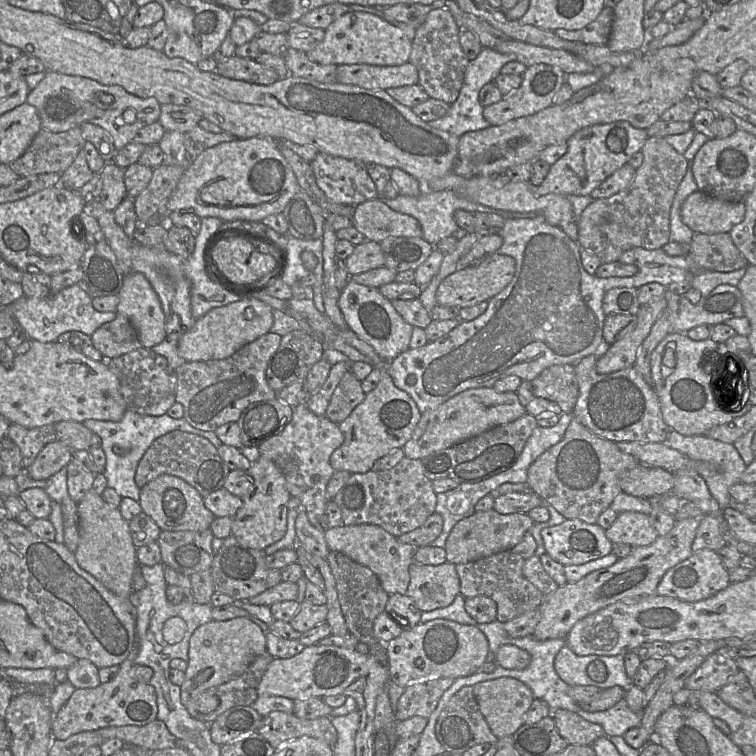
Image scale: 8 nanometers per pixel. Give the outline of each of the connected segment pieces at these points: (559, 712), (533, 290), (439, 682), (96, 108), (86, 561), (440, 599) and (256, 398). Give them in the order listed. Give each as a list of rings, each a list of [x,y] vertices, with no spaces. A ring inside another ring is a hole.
[[[557,709],[551,712],[551,716],[557,731],[570,745],[591,746],[596,739],[605,736],[604,730],[600,725],[586,721],[578,714],[569,710]]]
[[[421,185],[418,196],[399,194],[396,198],[380,198],[396,212],[407,214],[421,225],[422,238],[435,246],[440,240],[452,236],[459,227],[454,219],[456,210],[467,212],[496,213],[506,221],[497,233],[503,243],[498,253],[512,257],[516,262],[516,271],[511,282],[497,295],[488,300],[486,311],[471,321],[463,321],[442,338],[428,342],[420,348],[408,348],[388,363],[388,372],[394,385],[408,393],[415,401],[421,413],[434,410],[455,395],[471,388],[490,388],[499,379],[508,376],[518,376],[522,382],[516,390],[520,403],[525,407],[533,398],[531,381],[542,371],[553,365],[574,365],[580,359],[598,354],[604,347],[603,327],[606,314],[602,308],[604,294],[613,288],[635,288],[648,284],[659,283],[668,287],[674,282],[689,281],[691,286],[701,292],[702,297],[708,296],[717,286],[728,284],[738,286],[746,273],[747,266],[733,272],[698,271],[693,274],[689,271],[688,256],[669,256],[662,248],[646,250],[640,247],[632,248],[635,256],[635,265],[638,272],[630,277],[600,278],[596,274],[587,273],[582,265],[581,247],[571,240],[558,226],[548,224],[536,212],[511,212],[496,210],[472,202],[452,191],[432,191]],[[414,375],[416,383],[407,384],[407,377]]]
[[[446,677],[407,686],[398,700],[396,719],[401,721],[414,716],[428,719],[441,696],[455,681],[454,678]]]
[[[50,70],[46,72],[45,77],[36,88],[29,92],[26,102],[37,109],[43,129],[59,133],[80,127],[86,122],[95,124],[109,133],[116,151],[132,142],[138,130],[157,122],[161,113],[161,104],[156,98],[140,98],[130,94],[119,85],[103,85],[90,78]],[[101,94],[112,95],[114,101],[111,104],[104,103],[99,99]],[[127,109],[136,111],[136,120],[131,124],[127,124],[123,120],[122,115]]]
[[[89,491],[77,505],[79,543],[74,555],[78,565],[113,594],[130,598],[133,573],[138,561],[129,522],[122,517],[118,507],[109,505],[101,495],[93,491]]]
[[[414,562],[409,568],[410,584],[406,593],[422,612],[449,606],[460,593],[460,579],[454,564],[424,565]]]
[[[270,331],[228,358],[185,362],[177,368],[176,402],[184,408],[184,419],[197,429],[215,431],[226,423],[237,422],[250,404],[277,398],[277,392],[268,385],[266,369],[281,339]]]

